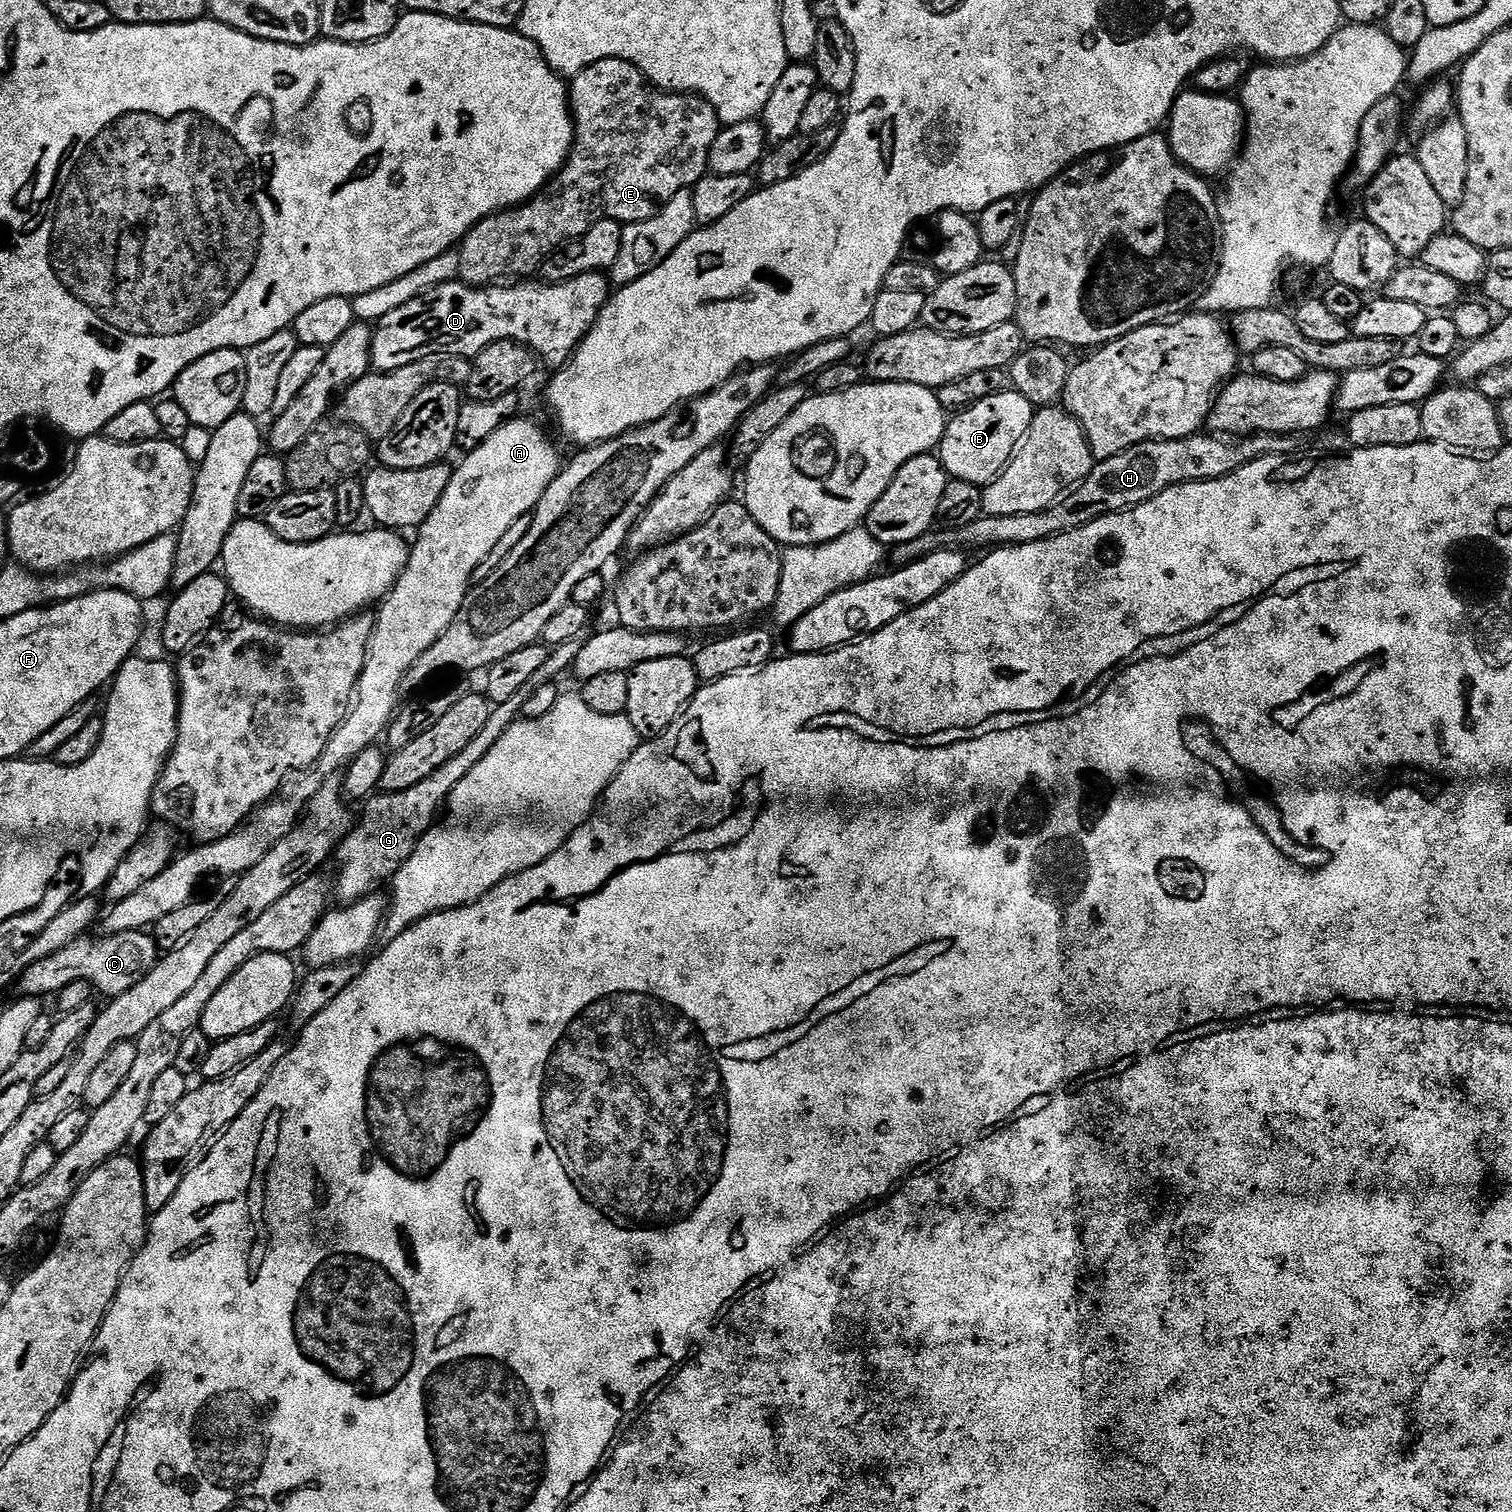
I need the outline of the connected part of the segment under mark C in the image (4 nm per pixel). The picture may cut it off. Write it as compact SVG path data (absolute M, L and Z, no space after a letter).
M147 931L123 932L113 936L101 935L100 940L82 936L67 941L63 948L59 948L51 956L43 956L41 960L28 965L18 977L19 995L24 998L45 998L44 996L50 995L51 992L52 995L59 994L63 988L76 980L84 980L91 984L99 995L101 992L104 998L121 996L156 965L156 937Z

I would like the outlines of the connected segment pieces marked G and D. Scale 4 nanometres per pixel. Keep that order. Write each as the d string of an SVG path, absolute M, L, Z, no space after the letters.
M585 631L582 634L574 634L570 642L555 645L549 651L546 662L542 662L541 668L529 677L529 681L513 697L493 707L481 733L474 738L473 742L440 766L434 774L430 774L425 781L418 782L417 786L412 786L406 791L374 794L363 803L364 810L361 818L359 816L355 826L345 836L336 851L339 874L334 882L334 890L339 901L346 904L355 903L362 897L377 891L380 884L385 885L391 881L397 870L409 860L410 854L416 849L417 842L433 827L439 806L441 809L458 782L493 749L509 726L519 719L531 695L540 686L559 681L559 676L571 669L582 646L586 646L588 637L589 633Z
M584 272L581 276L563 282L565 284L512 282L507 286L473 286L457 278L434 286L418 298L406 302L406 306L390 310L390 314L383 316L375 325L372 334L372 368L378 372L393 372L402 366L410 366L410 362L418 362L434 354L474 358L494 342L517 340L525 344L543 363L545 360L552 370L559 370L568 363L569 358L576 353L576 347L595 326L610 295L610 280L603 272Z

